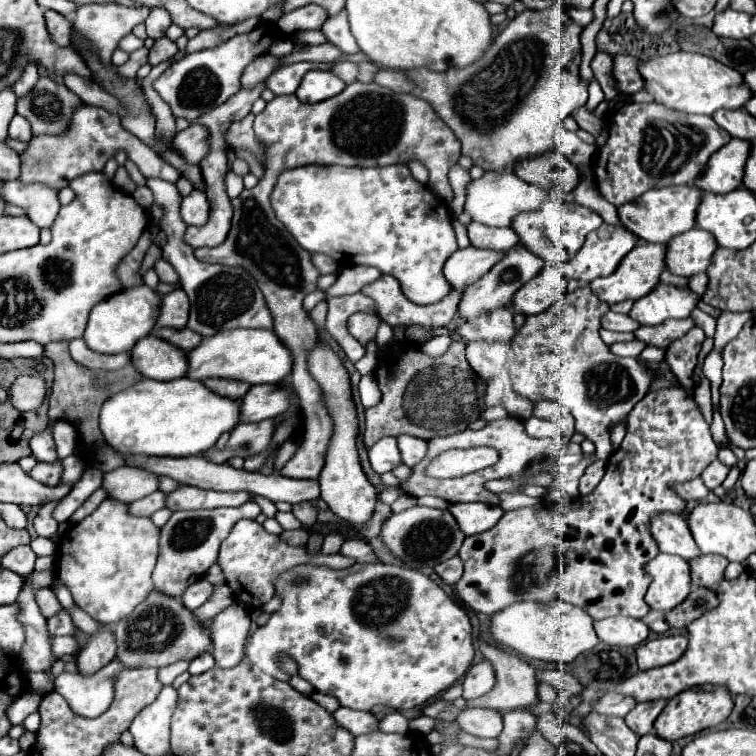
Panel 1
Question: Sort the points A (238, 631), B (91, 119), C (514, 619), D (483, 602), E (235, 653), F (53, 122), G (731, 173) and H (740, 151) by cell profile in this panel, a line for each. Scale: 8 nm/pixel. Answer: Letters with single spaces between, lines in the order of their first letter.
A E
B
C
D
F
G H

